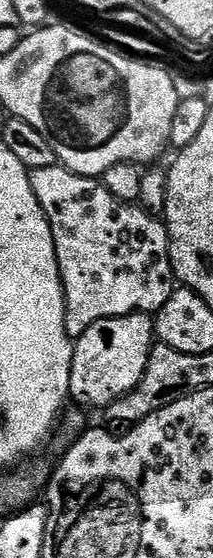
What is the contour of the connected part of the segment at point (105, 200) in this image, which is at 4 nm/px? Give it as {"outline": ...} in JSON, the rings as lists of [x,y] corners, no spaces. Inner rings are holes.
{"outline":[[[59,164],[31,171],[28,179],[54,236],[60,279],[64,285],[64,327],[69,338],[80,338],[82,332],[98,320],[127,314],[155,315],[162,304],[170,300],[174,275],[168,251],[168,230],[155,213],[139,204],[119,202],[110,196],[100,178],[75,174]]]}

